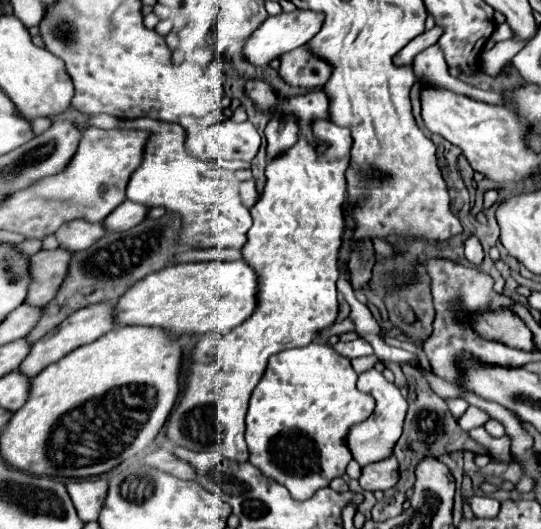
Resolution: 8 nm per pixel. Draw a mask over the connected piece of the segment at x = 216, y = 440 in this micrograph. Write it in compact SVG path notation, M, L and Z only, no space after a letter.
M316 120L312 124L312 130L316 132L318 138L330 142L330 148L322 154L316 152L316 148L312 148L312 144L308 144L304 138L300 138L290 150L286 150L282 156L274 158L272 162L268 162L266 166L266 186L262 190L262 196L260 200L256 202L256 206L250 210L252 212L252 228L248 230L248 242L246 246L242 248L242 258L244 262L256 272L256 280L258 280L258 304L252 312L252 316L248 320L244 320L242 324L238 324L236 328L232 328L230 332L226 334L218 334L218 332L212 332L212 334L206 334L192 350L188 362L184 364L184 382L182 382L182 392L168 416L168 422L166 422L166 438L176 444L176 446L182 446L182 448L188 448L188 450L218 450L220 454L224 454L226 458L230 460L236 460L236 462L246 462L248 460L248 448L246 448L246 442L244 442L244 416L248 412L248 400L250 400L250 394L252 390L256 388L256 384L260 382L264 370L266 370L266 364L268 364L268 358L276 352L282 352L282 350L288 350L288 348L296 348L296 346L308 346L312 340L314 340L314 334L316 330L328 326L334 322L336 318L336 312L338 312L338 300L336 300L336 278L338 278L338 250L342 246L342 234L344 234L344 218L342 218L342 200L346 196L346 184L344 184L344 170L348 170L348 152L352 148L352 134L348 128L342 128L342 126L336 126L328 120Z

